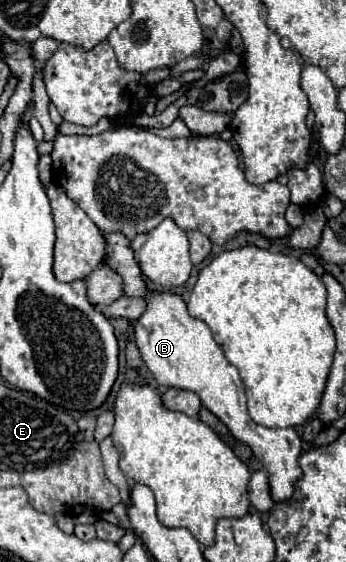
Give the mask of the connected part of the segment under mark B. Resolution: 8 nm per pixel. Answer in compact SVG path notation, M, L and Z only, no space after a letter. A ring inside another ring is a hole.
M110 233L104 237L106 237L106 253L110 257L110 267L116 269L124 279L124 295L144 297L148 301L148 309L144 311L142 317L134 321L134 329L136 329L136 345L154 379L164 387L194 391L200 397L202 405L208 411L212 411L238 441L246 443L252 449L254 457L264 465L264 469L268 471L270 495L274 503L288 501L294 493L294 483L302 477L302 469L298 467L298 457L302 453L303 441L295 427L268 429L264 425L254 423L246 411L246 395L244 395L244 385L238 375L238 369L226 361L208 325L200 319L190 317L186 303L182 301L180 295L146 289L130 241L122 233Z

